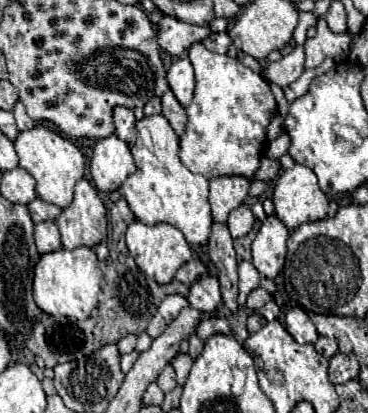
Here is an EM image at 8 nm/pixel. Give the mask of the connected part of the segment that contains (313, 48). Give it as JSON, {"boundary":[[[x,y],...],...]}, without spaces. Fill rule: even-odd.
{"boundary":[[[319,22],[317,36],[307,38],[305,42],[305,70],[321,66],[325,58],[333,58],[335,62],[345,60],[349,44],[351,44],[349,34],[335,34],[327,28],[327,22]]]}

